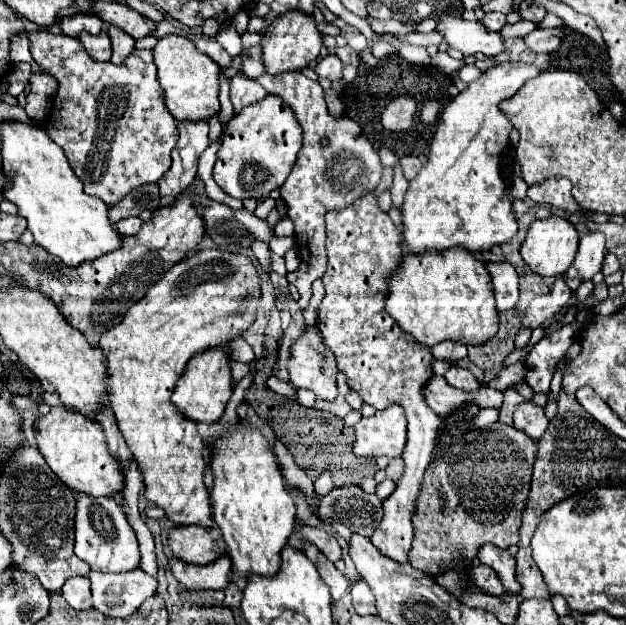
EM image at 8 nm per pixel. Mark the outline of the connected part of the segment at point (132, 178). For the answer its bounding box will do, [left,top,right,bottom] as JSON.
[29,32,177,206]

